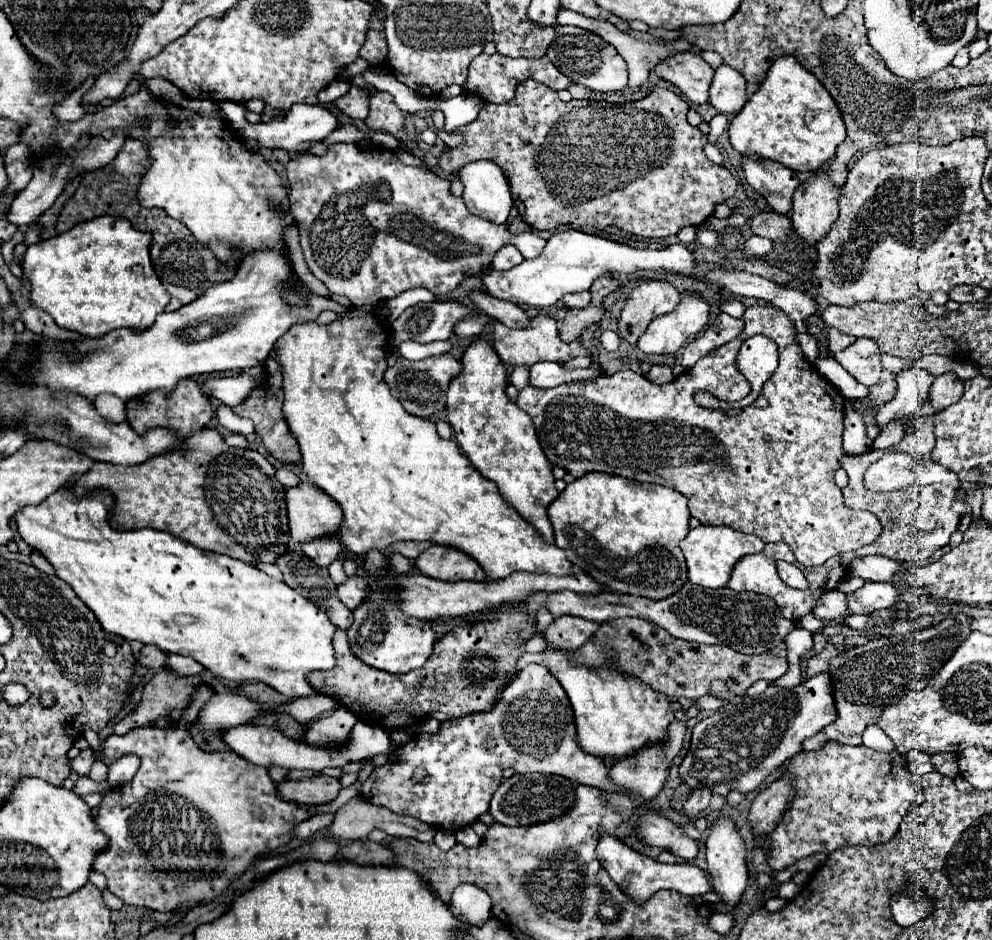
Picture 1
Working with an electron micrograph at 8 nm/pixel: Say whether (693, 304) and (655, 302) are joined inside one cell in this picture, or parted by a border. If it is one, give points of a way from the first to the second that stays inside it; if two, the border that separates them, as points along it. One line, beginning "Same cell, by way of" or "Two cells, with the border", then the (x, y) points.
Two cells, with the border (636, 344), (654, 319), (663, 317), (676, 310), (678, 303), (680, 303), (681, 294)

